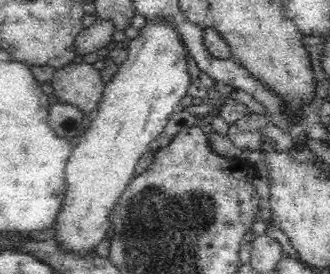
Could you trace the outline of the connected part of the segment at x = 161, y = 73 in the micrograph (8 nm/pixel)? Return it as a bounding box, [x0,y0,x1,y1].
[53,16,191,255]

